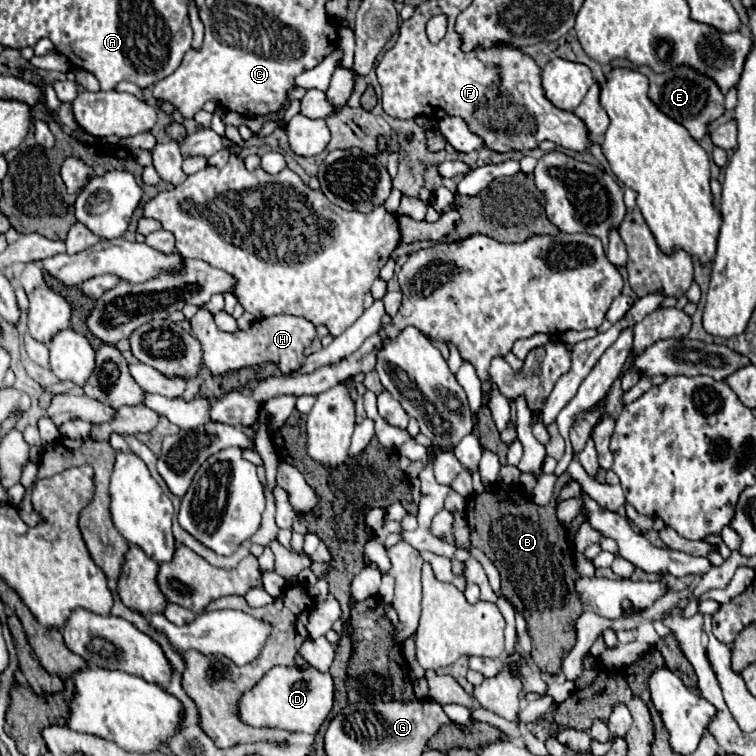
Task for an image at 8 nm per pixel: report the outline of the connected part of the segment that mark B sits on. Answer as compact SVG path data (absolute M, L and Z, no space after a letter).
M498 486L494 492L486 490L486 492L480 494L480 496L472 494L472 496L468 498L466 520L468 520L468 526L470 526L470 530L472 530L472 546L478 546L478 548L496 564L496 568L498 568L498 572L500 572L500 576L502 576L502 590L504 590L506 598L524 614L524 618L526 618L526 622L528 622L528 630L530 630L530 638L532 638L532 660L536 662L536 666L538 666L542 672L558 674L564 656L570 652L572 644L576 644L576 628L574 628L574 622L576 622L576 616L580 616L580 612L584 612L584 606L582 606L582 602L580 602L580 596L576 596L576 588L574 588L576 580L580 578L580 574L578 574L576 568L574 568L574 546L572 546L572 540L570 540L568 534L566 534L566 528L564 528L564 526L558 522L558 518L556 518L554 498L552 498L552 502L550 502L548 506L536 506L532 500L528 500L528 498L522 496L522 488L520 488L520 486Z

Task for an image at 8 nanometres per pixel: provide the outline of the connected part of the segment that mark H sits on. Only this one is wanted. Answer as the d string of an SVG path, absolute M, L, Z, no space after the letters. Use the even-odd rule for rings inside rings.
M198 310L190 320L192 334L200 340L204 350L204 364L214 376L222 376L226 372L234 372L248 366L260 366L264 362L274 362L282 374L296 372L300 364L304 364L304 350L316 338L316 326L306 318L298 316L272 316L254 322L250 330L236 330L236 332L220 332L214 324L214 318L206 310Z

